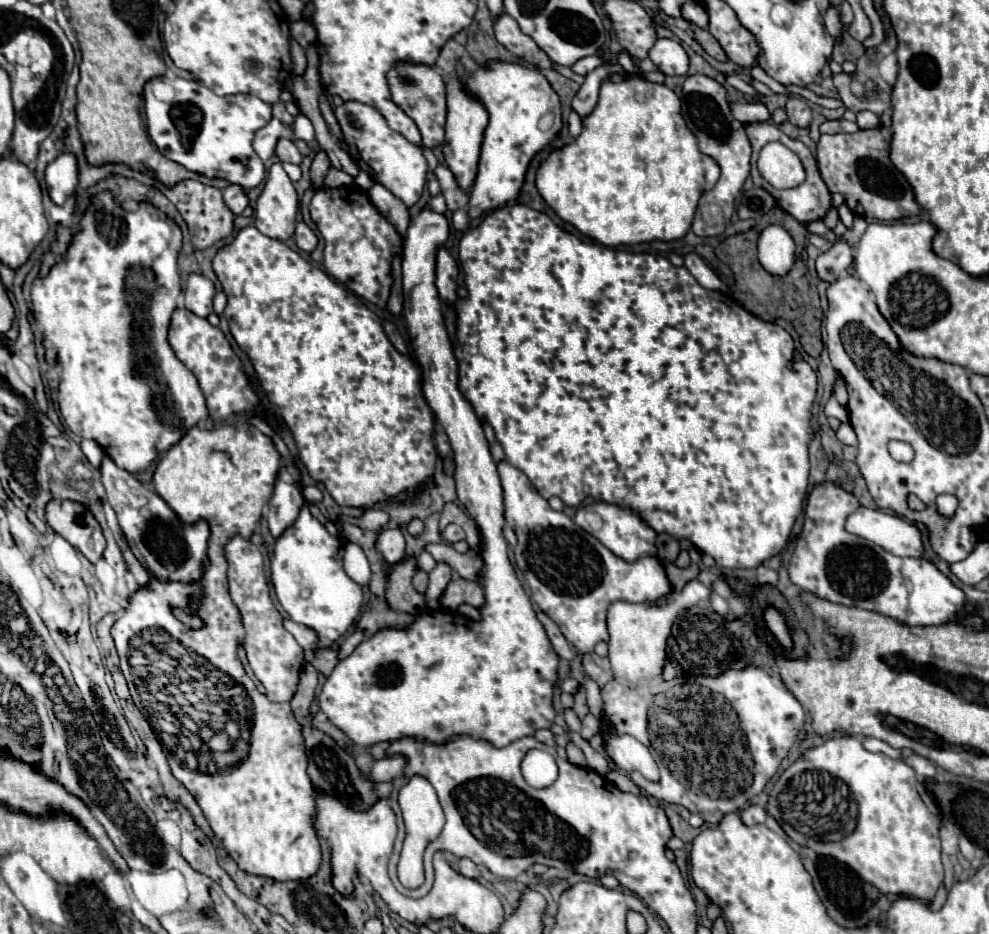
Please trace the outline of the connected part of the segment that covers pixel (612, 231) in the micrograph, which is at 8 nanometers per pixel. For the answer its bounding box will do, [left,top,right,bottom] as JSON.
[536,81,720,247]

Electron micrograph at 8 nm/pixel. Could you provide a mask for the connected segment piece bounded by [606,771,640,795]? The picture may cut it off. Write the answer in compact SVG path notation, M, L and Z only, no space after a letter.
M610 771L610 773L606 775L606 779L612 781L614 785L618 785L618 789L622 789L622 791L628 791L628 793L634 793L634 795L640 793L640 787L634 785L632 779L630 779L626 773L622 773L622 771Z

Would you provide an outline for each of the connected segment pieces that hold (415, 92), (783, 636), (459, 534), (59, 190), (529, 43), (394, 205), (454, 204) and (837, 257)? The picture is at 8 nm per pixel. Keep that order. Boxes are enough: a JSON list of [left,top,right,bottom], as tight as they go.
[[388,61,446,147],[764,609,792,649],[444,523,464,543],[46,153,78,205],[494,13,552,69],[368,183,410,235],[436,165,468,211],[816,241,854,283]]

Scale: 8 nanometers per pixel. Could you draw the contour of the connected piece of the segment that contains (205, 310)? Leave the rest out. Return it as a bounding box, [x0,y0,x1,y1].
[186,273,214,317]

